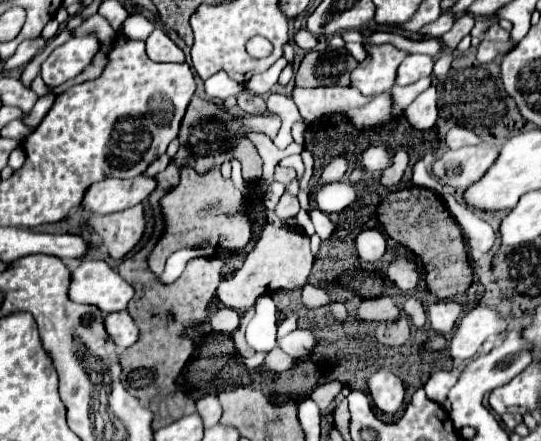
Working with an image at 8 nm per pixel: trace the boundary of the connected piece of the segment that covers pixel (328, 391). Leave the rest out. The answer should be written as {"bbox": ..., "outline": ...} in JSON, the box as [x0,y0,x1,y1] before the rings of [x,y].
{"bbox":[309,381,341,407],"outline":[[[331,381],[331,383],[319,385],[317,389],[313,389],[311,395],[309,395],[309,399],[313,399],[319,407],[329,407],[331,401],[335,401],[335,397],[339,395],[339,391],[341,391],[341,383]]]}

